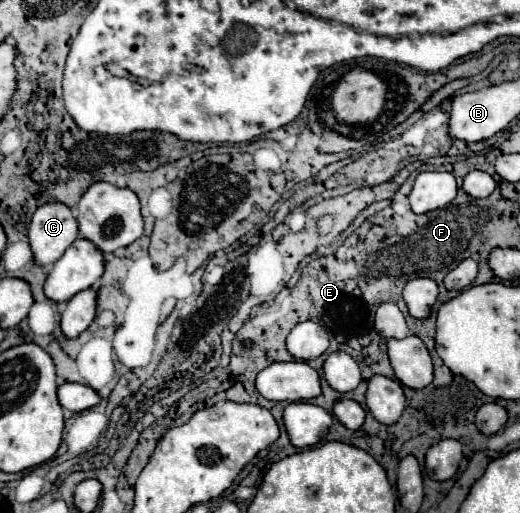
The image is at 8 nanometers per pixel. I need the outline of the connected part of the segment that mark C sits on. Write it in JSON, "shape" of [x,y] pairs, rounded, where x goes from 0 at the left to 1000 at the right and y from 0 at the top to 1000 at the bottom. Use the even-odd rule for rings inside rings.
{"shape":[[[90,394],[63,417],[56,476],[75,519],[94,519],[152,464],[152,433],[121,394]]]}

